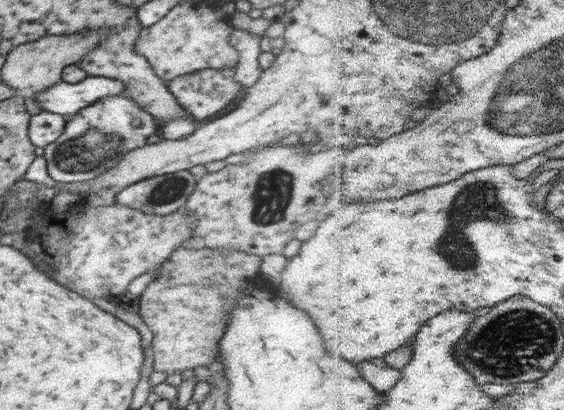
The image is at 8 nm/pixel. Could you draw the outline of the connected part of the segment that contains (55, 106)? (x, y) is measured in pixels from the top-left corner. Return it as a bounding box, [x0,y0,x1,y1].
[36,76,128,119]

